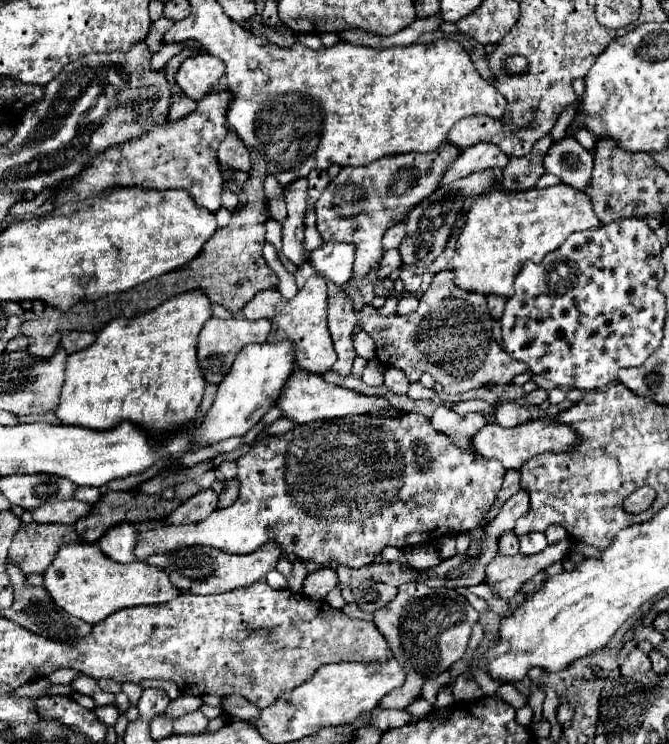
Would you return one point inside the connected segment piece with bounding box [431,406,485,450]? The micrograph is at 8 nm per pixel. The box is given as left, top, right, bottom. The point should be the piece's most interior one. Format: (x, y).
(460, 430)

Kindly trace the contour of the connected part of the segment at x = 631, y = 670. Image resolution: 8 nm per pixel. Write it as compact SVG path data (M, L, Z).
M638 647L627 656L625 664L621 666L620 672L625 677L632 677L636 673L647 673L652 669L648 654L643 654Z

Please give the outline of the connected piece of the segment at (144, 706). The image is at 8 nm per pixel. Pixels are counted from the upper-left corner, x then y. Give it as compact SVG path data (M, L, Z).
M159 688L143 690L141 700L139 700L139 704L137 704L143 722L149 724L157 714L161 714L161 712L169 706L169 702L171 702L171 698L167 696L165 690L159 690Z

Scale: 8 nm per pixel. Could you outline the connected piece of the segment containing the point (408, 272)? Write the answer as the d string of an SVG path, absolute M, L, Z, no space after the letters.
M403 268L401 270L401 280L405 282L405 292L411 290L411 294L413 294L421 288L421 276L413 268Z

